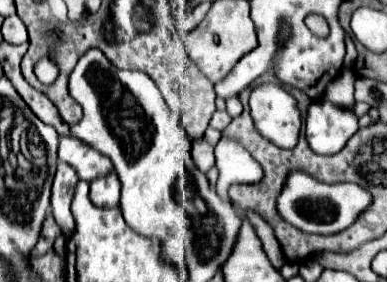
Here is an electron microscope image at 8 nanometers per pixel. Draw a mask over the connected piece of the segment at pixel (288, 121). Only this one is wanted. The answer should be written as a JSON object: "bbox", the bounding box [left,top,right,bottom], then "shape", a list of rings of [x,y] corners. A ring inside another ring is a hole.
{"bbox":[249,85,301,149],"shape":[[[279,85],[255,87],[249,97],[255,129],[283,149],[297,145],[301,119],[297,101]]]}

